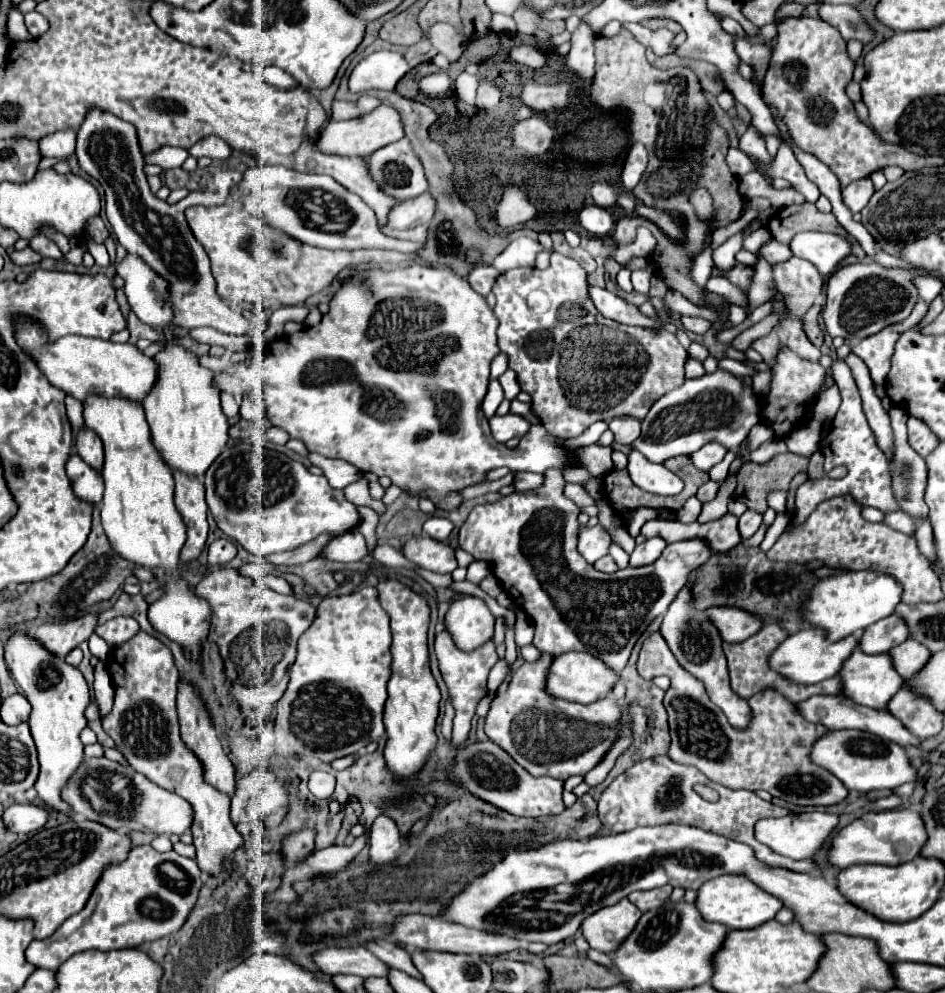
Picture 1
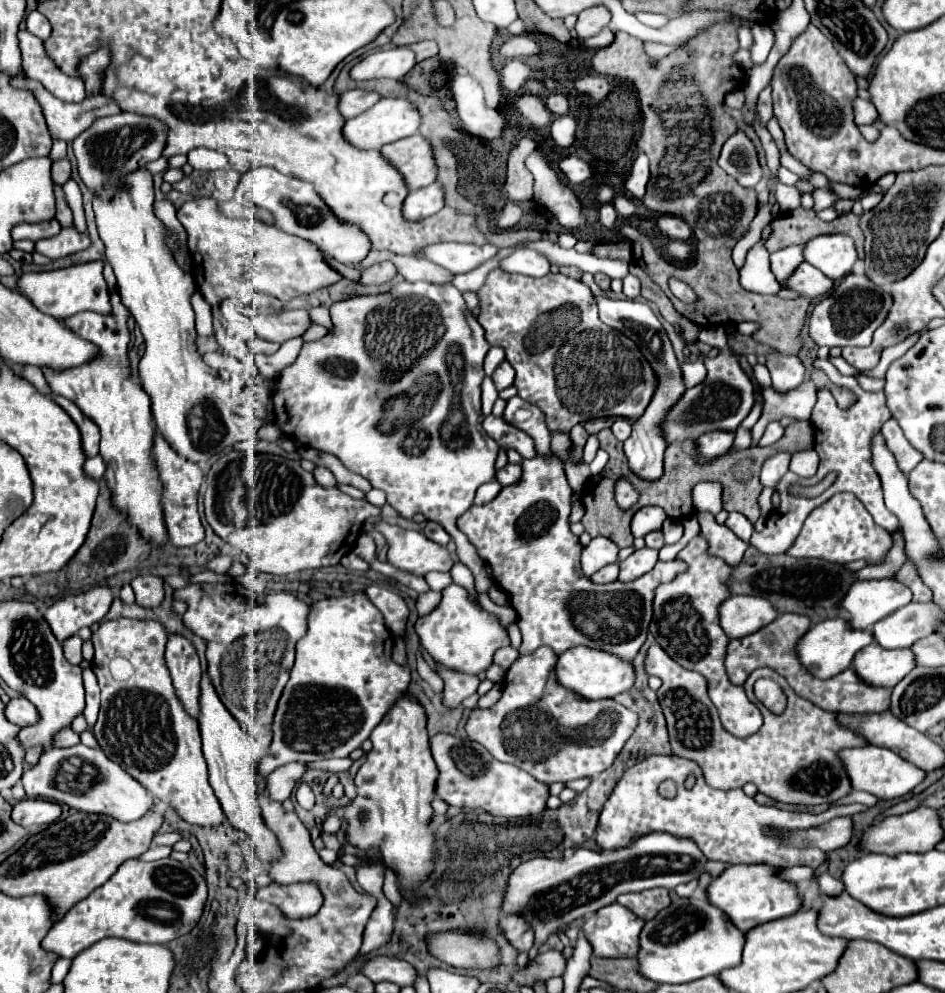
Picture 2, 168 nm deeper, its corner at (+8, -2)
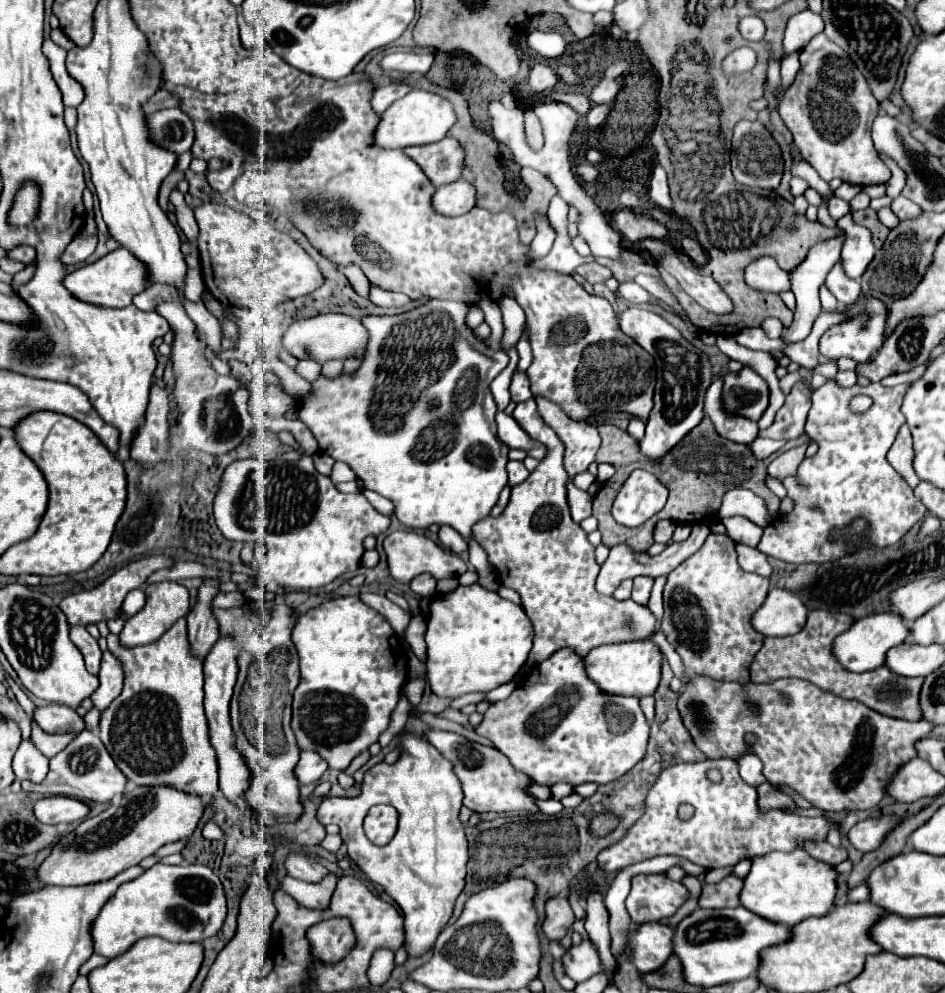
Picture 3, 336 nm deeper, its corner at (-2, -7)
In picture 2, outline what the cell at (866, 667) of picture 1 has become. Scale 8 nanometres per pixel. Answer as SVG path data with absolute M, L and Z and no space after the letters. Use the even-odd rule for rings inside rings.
M869 644L855 654L851 668L871 688L893 688L913 670L913 652L909 648L885 650Z

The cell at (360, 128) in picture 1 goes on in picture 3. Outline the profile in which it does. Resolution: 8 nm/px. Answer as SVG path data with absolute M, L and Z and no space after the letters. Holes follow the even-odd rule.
M413 89L399 101L395 101L383 115L381 123L375 129L375 143L385 149L405 149L411 145L429 145L435 141L441 141L447 131L455 125L457 117L453 111L453 105L447 103L445 97L439 97L425 89Z

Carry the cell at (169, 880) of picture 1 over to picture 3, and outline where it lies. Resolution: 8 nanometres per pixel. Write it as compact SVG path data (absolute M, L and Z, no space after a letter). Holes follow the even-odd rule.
M157 863L137 879L119 885L117 893L103 905L91 931L95 953L113 959L125 953L135 941L151 935L167 941L203 941L219 933L225 915L227 897L211 867Z

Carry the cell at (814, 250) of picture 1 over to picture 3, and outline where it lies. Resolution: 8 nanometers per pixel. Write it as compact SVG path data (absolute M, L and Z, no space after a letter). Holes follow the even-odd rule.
M850 213L838 219L837 224L841 224L846 237L843 253L841 253L843 267L847 275L851 275L853 279L859 279L875 255L871 231L863 225L857 225Z

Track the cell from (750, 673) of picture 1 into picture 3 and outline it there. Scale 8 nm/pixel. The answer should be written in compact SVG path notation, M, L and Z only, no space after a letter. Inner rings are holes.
M815 609L809 613L805 627L797 635L789 637L767 637L761 651L755 655L751 663L751 681L753 683L771 683L781 677L797 677L811 681L823 691L831 691L843 699L859 699L863 705L897 719L919 721L923 717L919 705L919 693L925 677L903 677L889 671L885 665L867 671L867 673L851 673L839 665L833 655L833 639L847 631L853 625L853 617L847 613L833 613L827 609Z

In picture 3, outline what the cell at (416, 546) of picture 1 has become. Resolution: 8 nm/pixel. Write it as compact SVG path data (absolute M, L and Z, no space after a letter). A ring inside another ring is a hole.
M395 531L395 533L387 535L383 541L383 549L387 555L387 565L389 565L391 577L405 585L411 583L411 579L415 579L421 573L429 573L435 579L449 579L449 577L459 577L467 571L467 565L461 561L459 555L439 547L429 537L413 533L413 531Z

